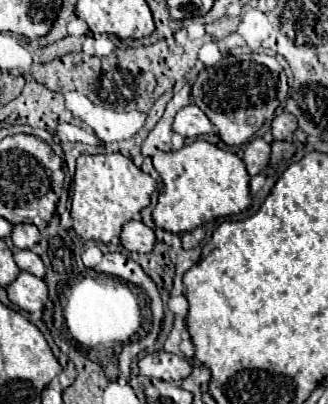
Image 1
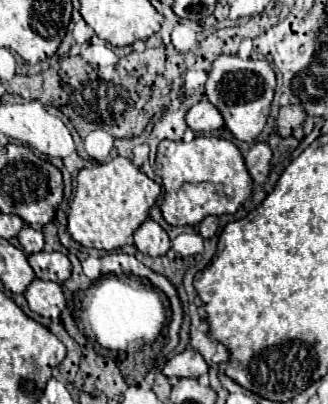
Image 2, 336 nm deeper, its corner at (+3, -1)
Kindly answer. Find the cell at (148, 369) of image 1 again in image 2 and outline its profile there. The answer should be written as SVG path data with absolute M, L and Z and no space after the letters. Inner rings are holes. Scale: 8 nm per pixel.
M192 348L176 354L162 368L162 374L168 378L184 378L184 376L186 378L200 378L206 372L208 372L208 364L204 362L202 354L198 354Z

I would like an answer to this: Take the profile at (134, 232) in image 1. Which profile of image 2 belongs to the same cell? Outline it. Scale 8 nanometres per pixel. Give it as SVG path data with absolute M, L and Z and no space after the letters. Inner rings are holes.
M148 218L136 232L134 232L134 246L148 256L162 256L170 250L170 238L166 230Z

